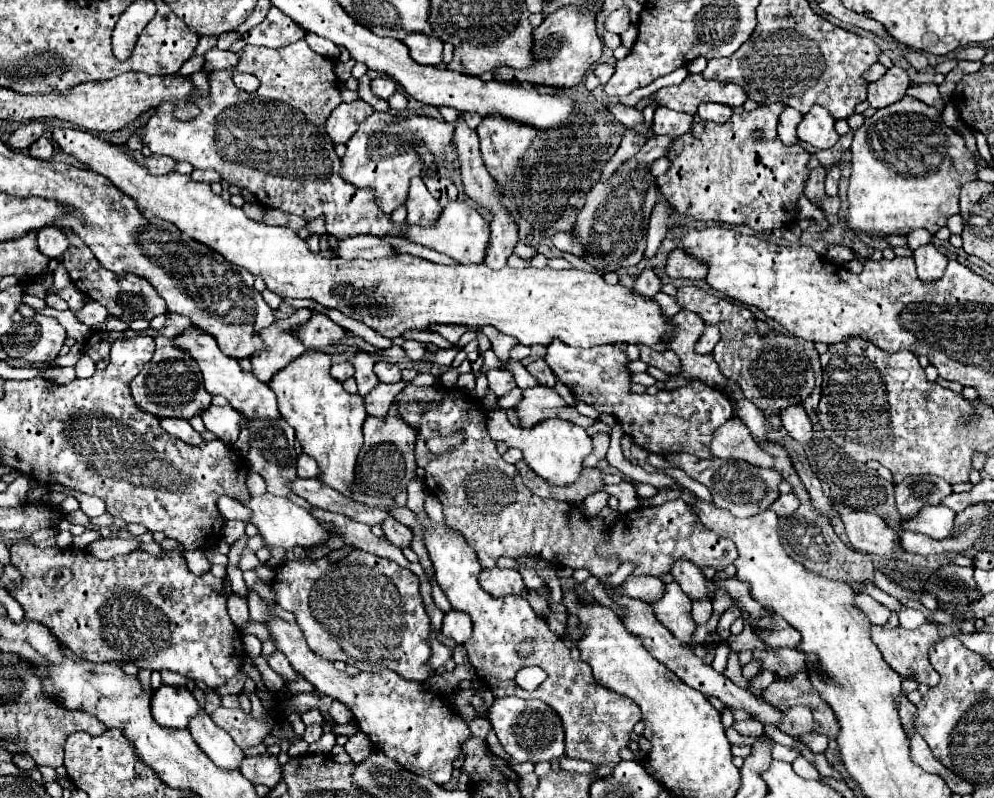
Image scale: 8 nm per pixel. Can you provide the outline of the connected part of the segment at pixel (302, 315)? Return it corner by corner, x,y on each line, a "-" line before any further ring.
299,309
293,317
277,319
271,327
261,331
265,349
251,357
251,373
259,381
269,383
277,371
285,369
293,359
307,351
305,345
301,345
301,341
297,341
297,337
287,329
293,329
293,325
303,325
309,317
309,309

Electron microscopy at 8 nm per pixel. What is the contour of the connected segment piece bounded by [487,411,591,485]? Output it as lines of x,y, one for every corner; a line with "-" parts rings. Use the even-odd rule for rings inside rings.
489,411
487,413
487,429
491,439
503,439
509,447
517,447
523,451
523,459
525,463
539,475
543,477
549,485
571,485
577,481
579,473
581,473
581,463
583,459
591,453
591,437
585,433
583,427
577,427
573,423
567,421
557,421
557,419
549,419
543,421
541,425
533,427
533,429
519,429
509,425
509,437
503,437
505,431
501,433
501,411

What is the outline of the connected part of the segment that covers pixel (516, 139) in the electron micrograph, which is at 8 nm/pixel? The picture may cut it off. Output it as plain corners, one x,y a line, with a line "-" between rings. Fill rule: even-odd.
501,115
483,117
477,127
483,163
489,173
505,185
515,173
515,165
535,137
535,129
525,123
503,119

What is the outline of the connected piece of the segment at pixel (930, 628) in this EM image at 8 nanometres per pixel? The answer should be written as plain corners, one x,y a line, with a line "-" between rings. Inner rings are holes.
923,623
919,629
915,631
909,631
909,629
903,629
903,627
879,627
879,625
873,625
871,627
871,639
873,643
879,647
879,651
883,653
883,659
905,679
915,679
917,683
927,683
929,687
937,685
939,683
939,675
937,671
931,667
929,663
929,647
939,643
941,637
939,637
939,631
937,631
937,625
935,623

